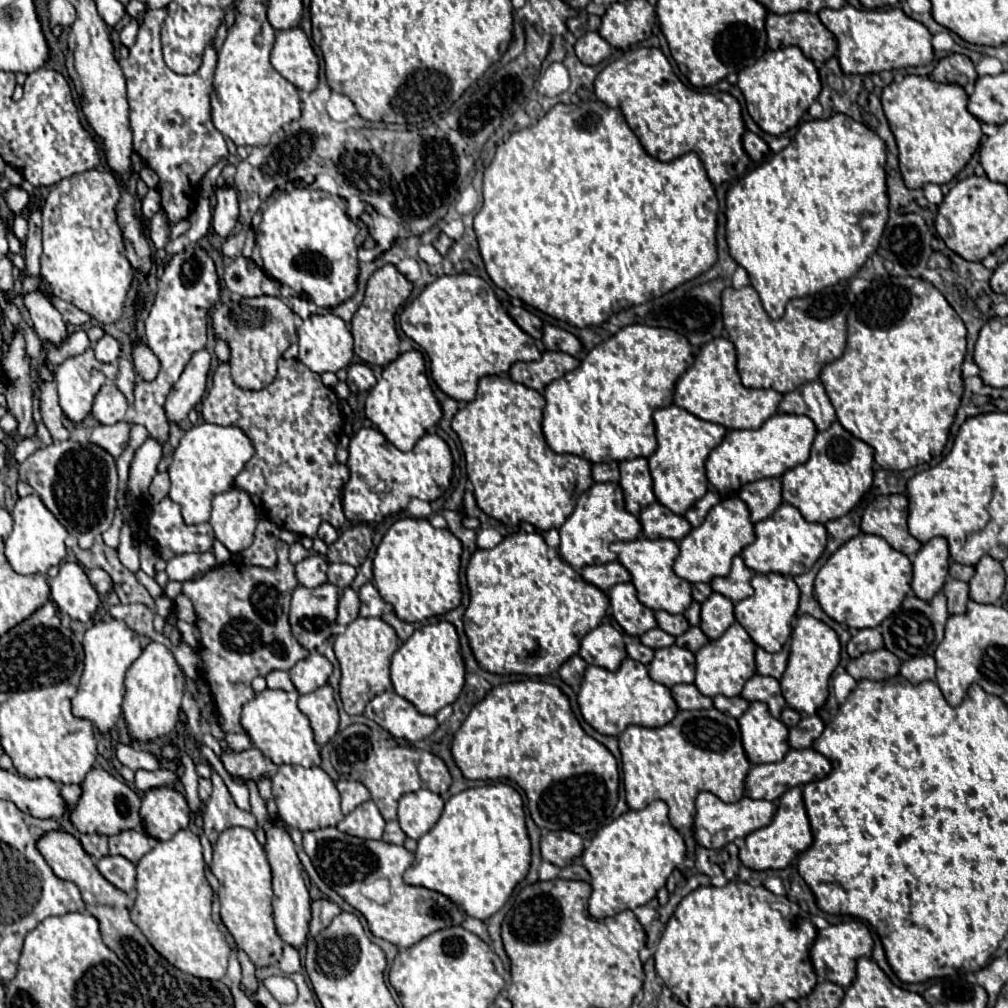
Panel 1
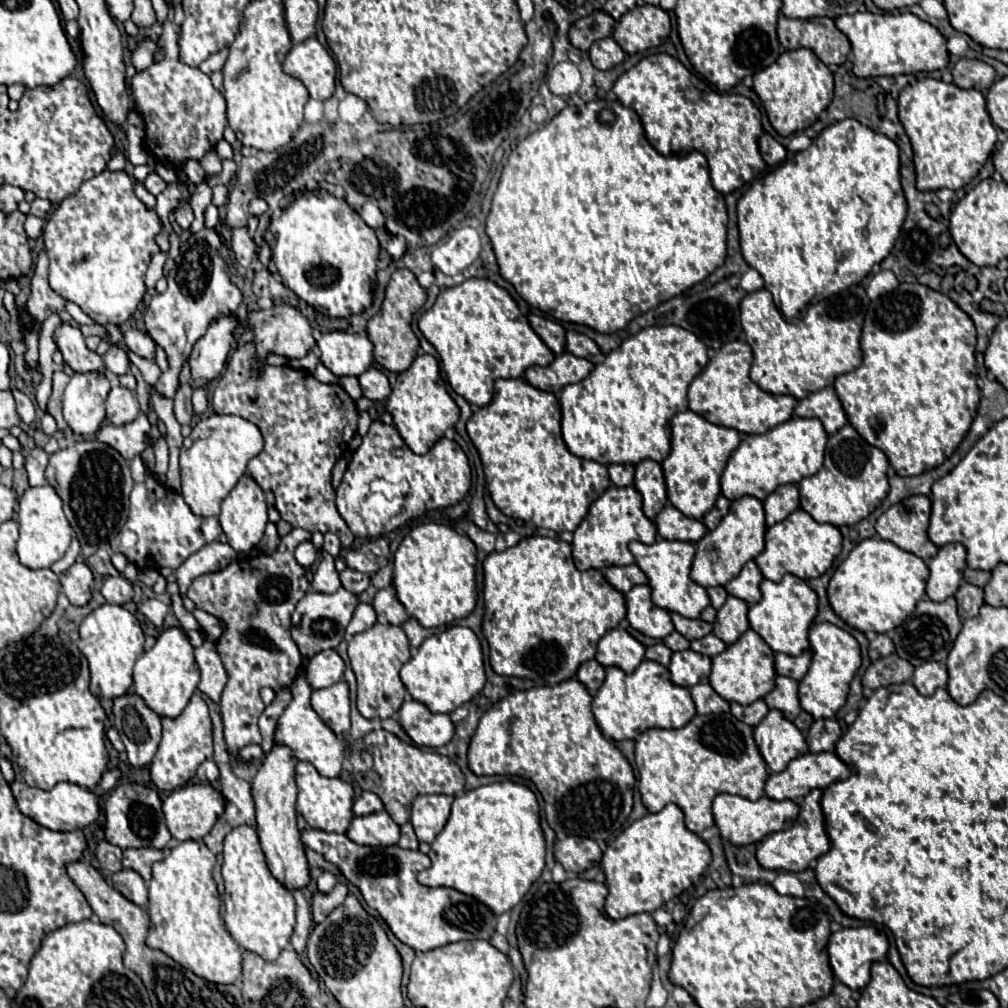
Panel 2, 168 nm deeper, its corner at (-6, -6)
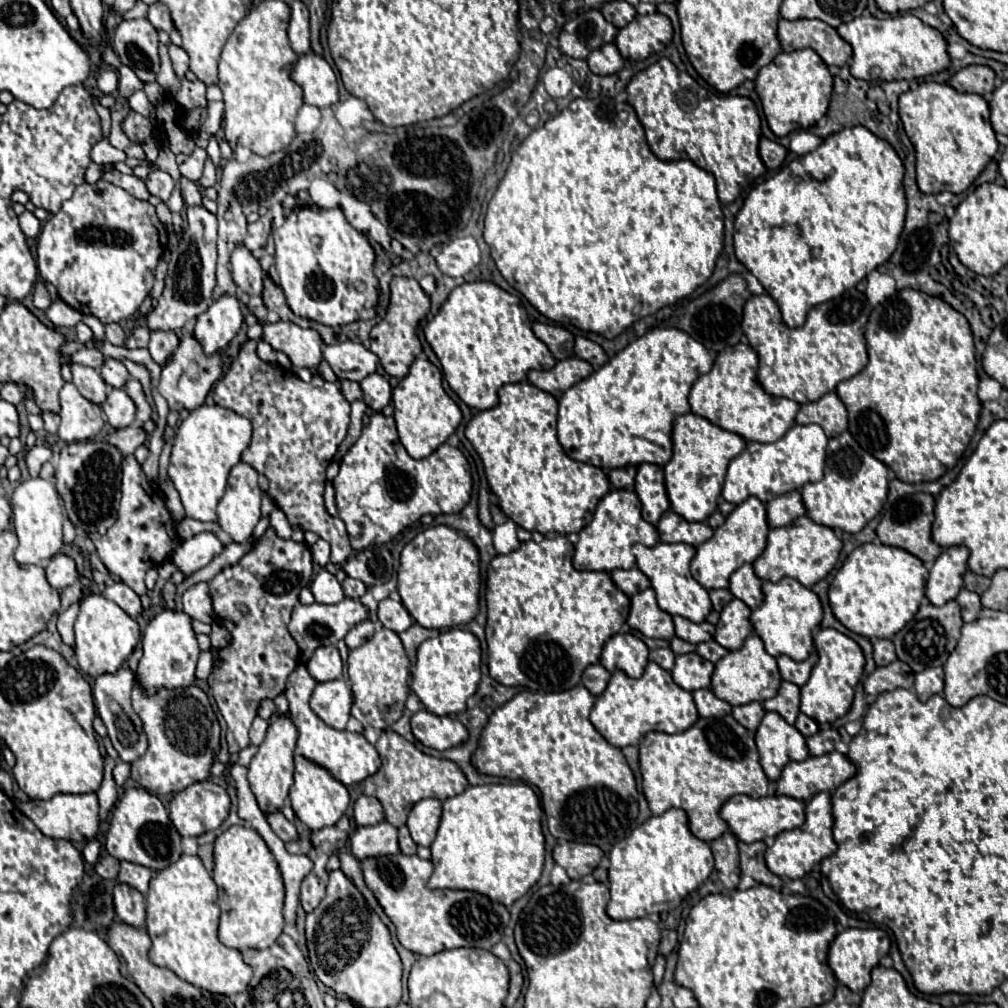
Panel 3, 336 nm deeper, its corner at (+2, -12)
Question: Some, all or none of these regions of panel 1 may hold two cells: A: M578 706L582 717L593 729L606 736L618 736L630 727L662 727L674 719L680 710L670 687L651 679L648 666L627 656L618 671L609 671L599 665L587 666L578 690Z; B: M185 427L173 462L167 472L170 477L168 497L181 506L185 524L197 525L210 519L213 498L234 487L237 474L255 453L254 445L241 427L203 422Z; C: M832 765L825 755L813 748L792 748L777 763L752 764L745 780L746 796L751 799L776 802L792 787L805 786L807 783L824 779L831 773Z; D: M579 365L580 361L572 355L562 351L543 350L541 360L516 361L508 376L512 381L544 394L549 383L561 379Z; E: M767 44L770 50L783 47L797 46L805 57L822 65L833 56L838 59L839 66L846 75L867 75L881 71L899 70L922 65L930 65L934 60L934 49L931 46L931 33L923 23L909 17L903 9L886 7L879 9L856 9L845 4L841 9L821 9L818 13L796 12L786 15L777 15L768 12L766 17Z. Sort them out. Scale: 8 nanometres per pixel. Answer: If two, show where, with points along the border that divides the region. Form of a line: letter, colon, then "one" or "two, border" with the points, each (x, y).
A: one
B: one
C: one
D: one
E: two, border (818, 13), (818, 18), (822, 24), (836, 39), (836, 55)

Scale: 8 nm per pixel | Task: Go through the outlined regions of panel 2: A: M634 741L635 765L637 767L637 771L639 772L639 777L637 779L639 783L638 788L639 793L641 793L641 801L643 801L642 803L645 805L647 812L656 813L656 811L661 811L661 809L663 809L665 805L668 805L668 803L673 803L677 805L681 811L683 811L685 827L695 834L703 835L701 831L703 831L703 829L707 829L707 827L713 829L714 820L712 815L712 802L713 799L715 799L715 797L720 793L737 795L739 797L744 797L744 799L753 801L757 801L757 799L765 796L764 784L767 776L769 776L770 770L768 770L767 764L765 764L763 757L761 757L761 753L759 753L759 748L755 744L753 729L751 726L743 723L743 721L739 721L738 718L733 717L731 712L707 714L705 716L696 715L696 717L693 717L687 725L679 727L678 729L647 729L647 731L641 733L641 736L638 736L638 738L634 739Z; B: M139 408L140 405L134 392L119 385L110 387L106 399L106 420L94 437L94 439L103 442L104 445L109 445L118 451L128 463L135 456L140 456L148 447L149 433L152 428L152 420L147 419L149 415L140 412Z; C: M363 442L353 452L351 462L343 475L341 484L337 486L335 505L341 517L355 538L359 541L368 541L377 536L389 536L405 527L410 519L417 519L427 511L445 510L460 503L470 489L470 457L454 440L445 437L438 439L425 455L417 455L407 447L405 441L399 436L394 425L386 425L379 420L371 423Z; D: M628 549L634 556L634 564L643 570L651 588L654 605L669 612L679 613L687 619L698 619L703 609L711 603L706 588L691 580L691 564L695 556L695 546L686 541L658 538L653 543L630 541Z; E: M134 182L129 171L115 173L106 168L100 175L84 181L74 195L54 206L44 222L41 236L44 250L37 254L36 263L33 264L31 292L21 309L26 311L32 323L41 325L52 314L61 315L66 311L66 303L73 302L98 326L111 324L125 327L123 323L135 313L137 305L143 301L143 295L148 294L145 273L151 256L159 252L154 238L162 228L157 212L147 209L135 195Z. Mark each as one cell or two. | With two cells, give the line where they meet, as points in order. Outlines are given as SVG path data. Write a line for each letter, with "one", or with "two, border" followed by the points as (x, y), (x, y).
A: one
B: two, border (140, 414), (124, 424), (105, 423)
C: one
D: one
E: two, border (44, 249), (48, 260), (48, 284), (68, 301)

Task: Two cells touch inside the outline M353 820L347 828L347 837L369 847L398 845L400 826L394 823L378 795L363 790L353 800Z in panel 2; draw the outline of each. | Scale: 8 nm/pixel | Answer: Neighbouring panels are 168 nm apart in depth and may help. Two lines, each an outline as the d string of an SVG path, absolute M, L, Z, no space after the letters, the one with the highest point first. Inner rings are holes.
M363 790L361 795L354 798L352 811L354 816L370 815L370 813L384 811L384 806L378 795L371 791Z
M377 811L370 815L353 816L346 834L359 845L388 847L398 845L400 826L394 823L387 811Z

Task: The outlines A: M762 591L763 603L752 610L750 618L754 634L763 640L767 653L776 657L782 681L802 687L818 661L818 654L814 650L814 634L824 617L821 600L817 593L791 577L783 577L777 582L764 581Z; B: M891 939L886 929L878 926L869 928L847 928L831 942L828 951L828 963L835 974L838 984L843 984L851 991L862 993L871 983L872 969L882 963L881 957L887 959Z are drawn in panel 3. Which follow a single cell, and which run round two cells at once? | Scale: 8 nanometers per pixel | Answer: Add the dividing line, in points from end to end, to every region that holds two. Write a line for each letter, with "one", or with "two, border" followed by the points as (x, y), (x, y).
A: two, border (814, 651), (800, 661), (793, 659), (787, 654), (781, 654), (776, 657)
B: one

